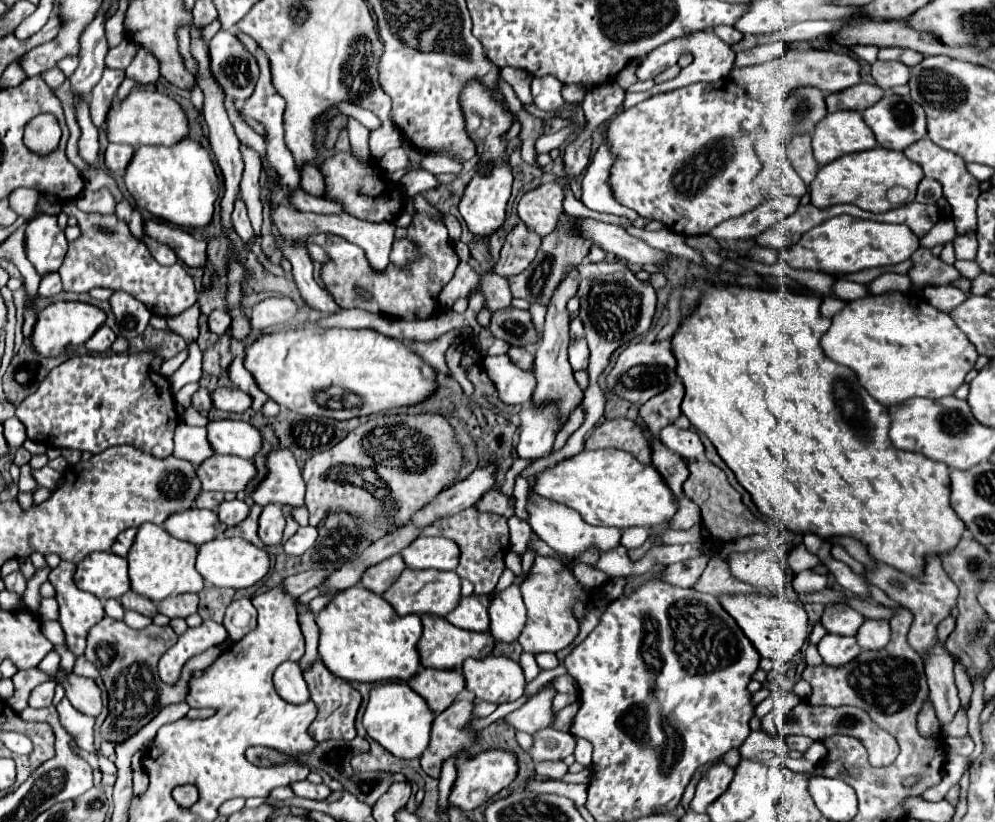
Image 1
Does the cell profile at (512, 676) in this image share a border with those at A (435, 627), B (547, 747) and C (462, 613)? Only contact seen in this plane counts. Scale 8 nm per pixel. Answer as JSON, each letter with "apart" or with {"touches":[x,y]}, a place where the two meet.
{"A":{"touches":[474,658]},"B":"apart","C":"apart"}

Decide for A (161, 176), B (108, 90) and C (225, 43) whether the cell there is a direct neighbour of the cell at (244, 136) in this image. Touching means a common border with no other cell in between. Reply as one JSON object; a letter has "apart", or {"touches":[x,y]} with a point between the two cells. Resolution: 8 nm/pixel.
{"A":"apart","B":"apart","C":{"touches":[233,100]}}

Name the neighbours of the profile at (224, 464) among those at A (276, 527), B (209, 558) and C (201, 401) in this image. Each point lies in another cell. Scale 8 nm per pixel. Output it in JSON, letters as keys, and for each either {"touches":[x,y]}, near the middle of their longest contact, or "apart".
{"A":"apart","B":"apart","C":"apart"}

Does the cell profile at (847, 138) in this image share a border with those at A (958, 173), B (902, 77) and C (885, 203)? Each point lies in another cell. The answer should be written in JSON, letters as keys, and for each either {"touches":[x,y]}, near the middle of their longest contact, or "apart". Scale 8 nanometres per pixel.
{"A":"apart","B":"apart","C":{"touches":[847,154]}}

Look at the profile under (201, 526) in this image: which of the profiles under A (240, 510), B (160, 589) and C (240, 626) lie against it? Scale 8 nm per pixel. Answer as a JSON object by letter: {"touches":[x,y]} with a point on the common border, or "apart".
{"A":{"touches":[220,521]},"B":{"touches":[179,538]},"C":"apart"}

